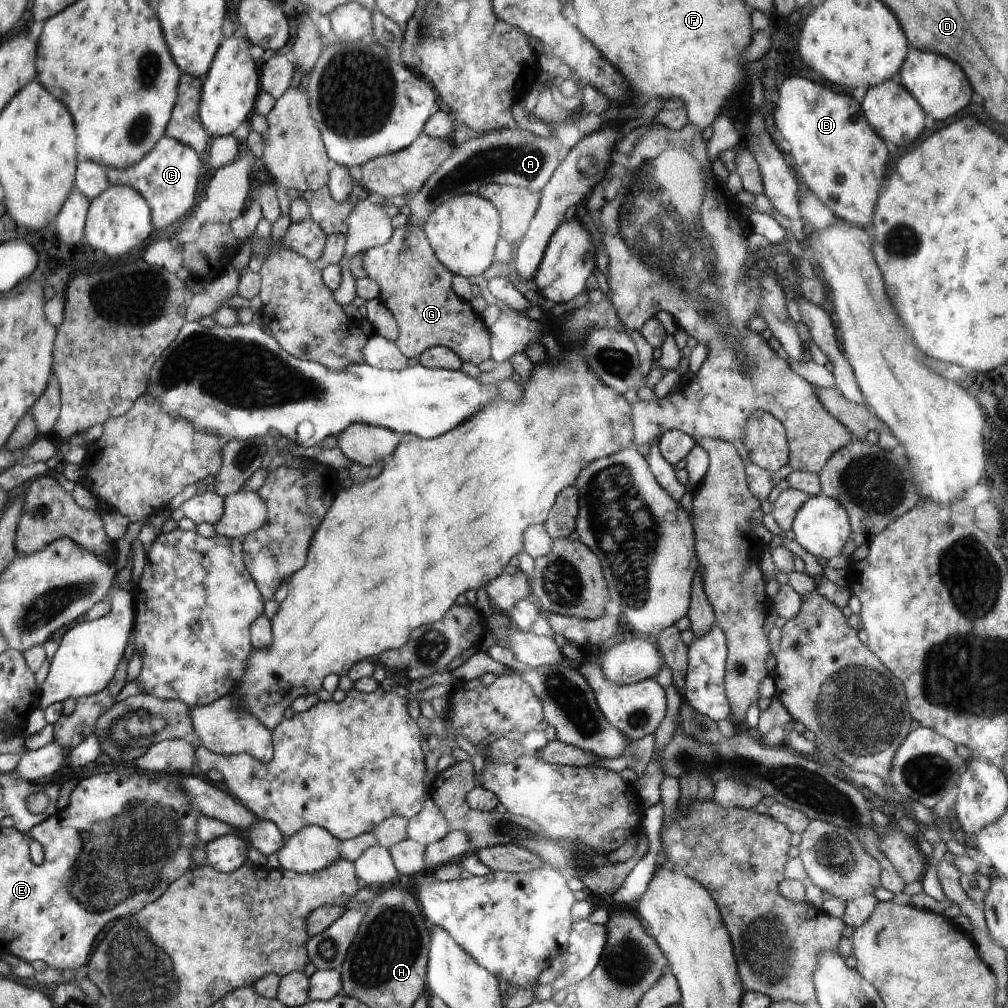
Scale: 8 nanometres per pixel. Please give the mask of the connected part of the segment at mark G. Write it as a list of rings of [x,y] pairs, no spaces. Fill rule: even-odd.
[[[402,226],[395,230],[387,244],[369,249],[362,256],[367,278],[374,280],[380,288],[380,300],[386,310],[390,310],[397,320],[398,339],[395,344],[406,358],[420,357],[432,347],[445,347],[456,352],[463,362],[471,362],[479,366],[491,358],[491,344],[488,331],[483,324],[478,311],[472,303],[463,302],[456,296],[452,287],[452,276],[440,260],[434,255],[434,250],[426,238],[423,228],[418,226]]]

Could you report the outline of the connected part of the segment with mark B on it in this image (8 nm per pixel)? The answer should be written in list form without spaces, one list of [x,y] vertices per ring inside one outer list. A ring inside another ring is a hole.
[[[788,78],[778,90],[774,124],[790,146],[802,182],[845,223],[871,229],[874,206],[884,182],[888,150],[866,122],[860,104],[806,78]]]

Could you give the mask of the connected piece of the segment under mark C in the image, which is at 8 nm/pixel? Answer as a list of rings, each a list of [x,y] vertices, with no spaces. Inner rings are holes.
[[[164,134],[141,162],[129,168],[107,168],[110,185],[132,186],[149,203],[154,228],[162,230],[187,216],[195,207],[198,176],[202,162],[198,152]]]

